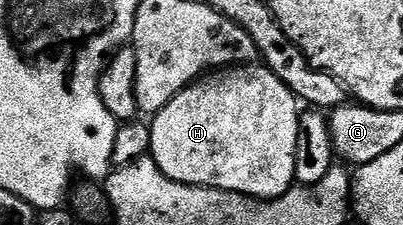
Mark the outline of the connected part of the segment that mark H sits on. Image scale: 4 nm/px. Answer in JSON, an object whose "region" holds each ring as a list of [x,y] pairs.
{"region":[[[261,63],[222,67],[188,85],[167,107],[152,114],[149,153],[167,175],[184,185],[241,193],[258,201],[273,201],[295,185],[295,147],[299,139],[299,101],[278,77]]]}

